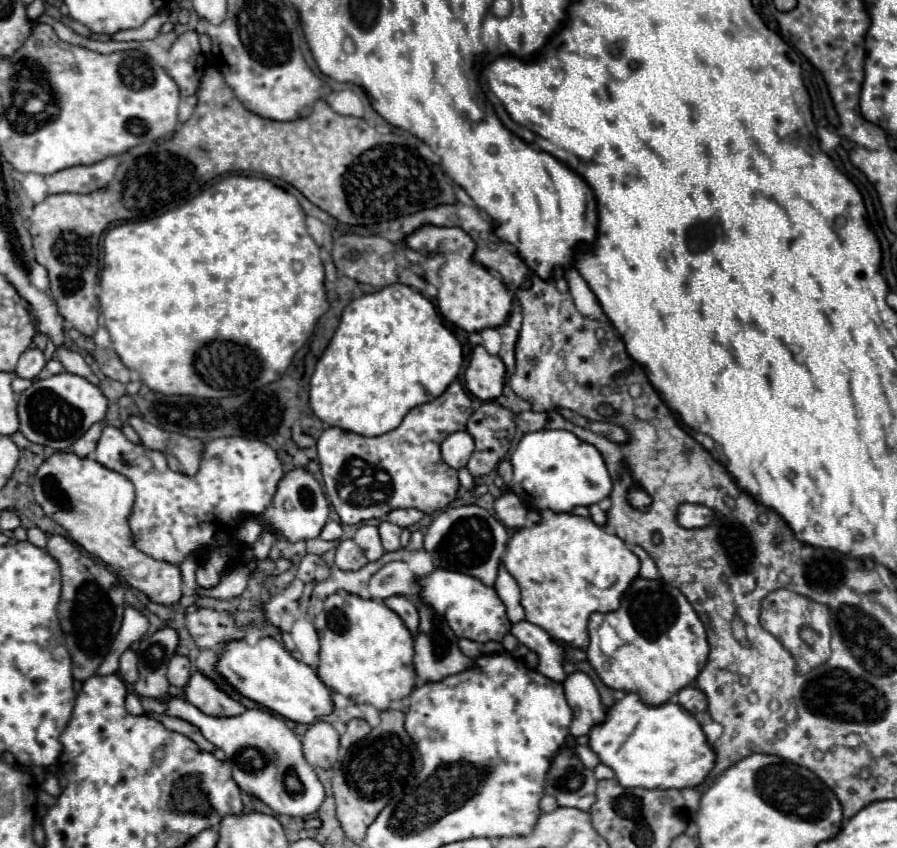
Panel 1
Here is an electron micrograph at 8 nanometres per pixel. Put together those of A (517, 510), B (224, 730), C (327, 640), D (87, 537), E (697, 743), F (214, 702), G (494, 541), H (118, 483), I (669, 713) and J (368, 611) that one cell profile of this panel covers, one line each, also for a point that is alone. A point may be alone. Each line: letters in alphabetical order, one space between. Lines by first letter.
A
B
C J
D H
E I
F
G

